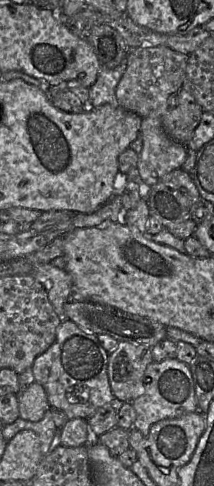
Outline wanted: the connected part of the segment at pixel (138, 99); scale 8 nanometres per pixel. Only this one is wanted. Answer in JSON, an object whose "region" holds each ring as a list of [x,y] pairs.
{"region":[[[165,46],[138,47],[126,57],[126,69],[116,87],[116,98],[124,110],[141,118],[161,117],[168,111],[168,98],[183,88],[188,55]]]}

